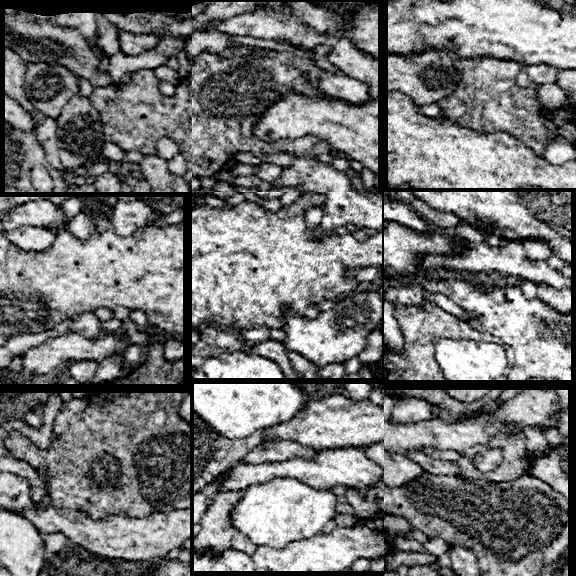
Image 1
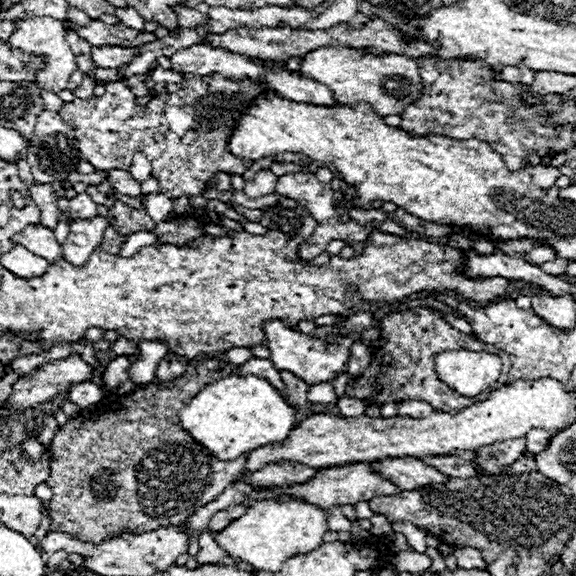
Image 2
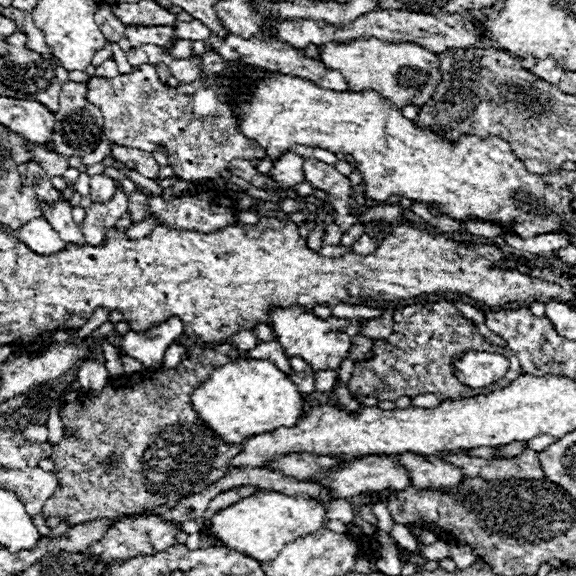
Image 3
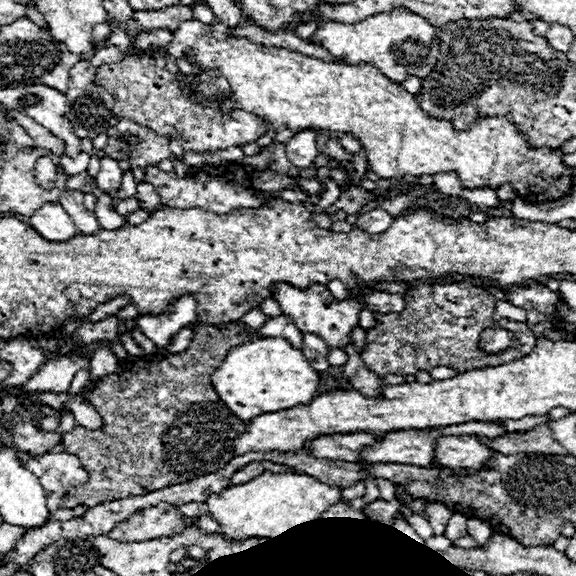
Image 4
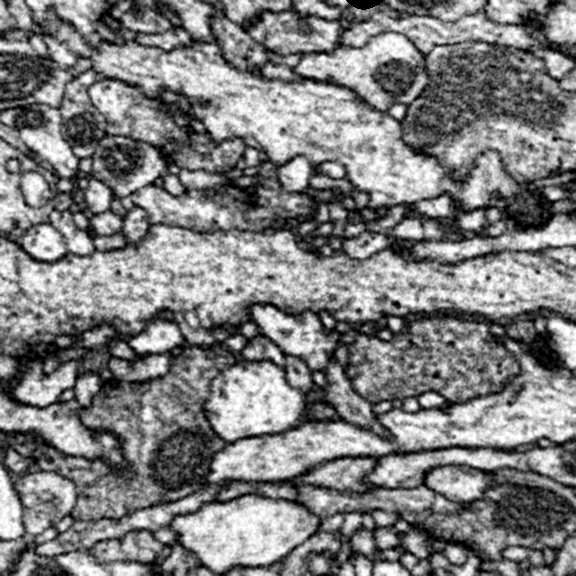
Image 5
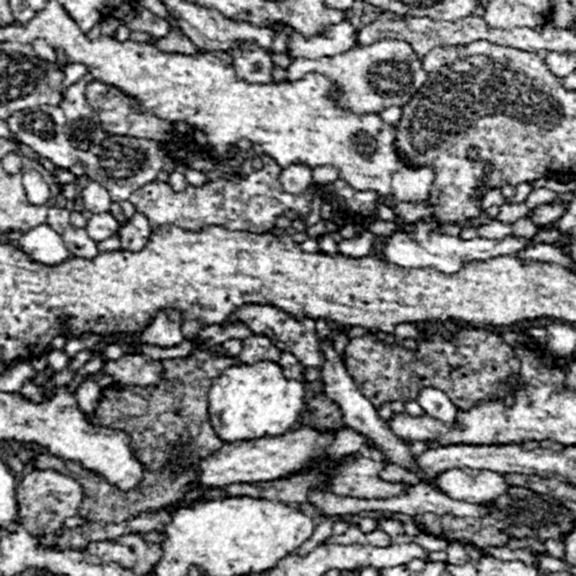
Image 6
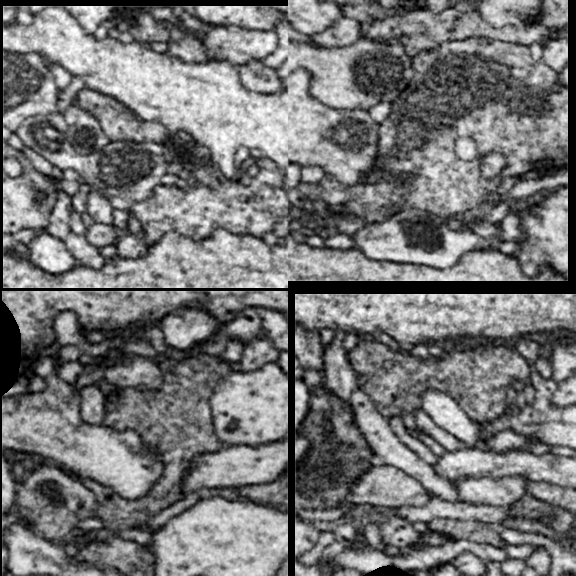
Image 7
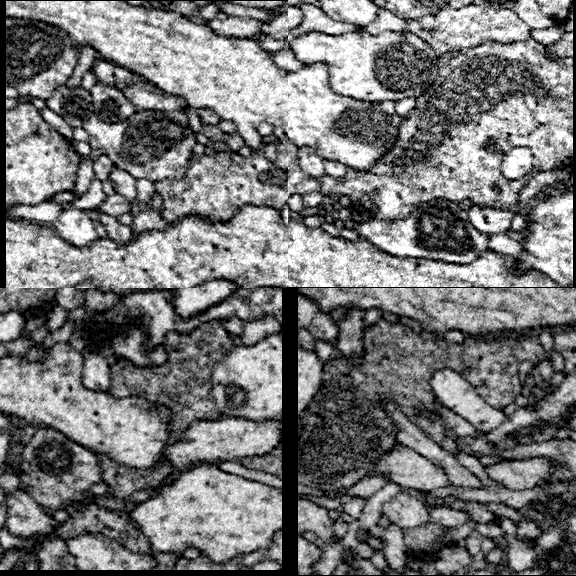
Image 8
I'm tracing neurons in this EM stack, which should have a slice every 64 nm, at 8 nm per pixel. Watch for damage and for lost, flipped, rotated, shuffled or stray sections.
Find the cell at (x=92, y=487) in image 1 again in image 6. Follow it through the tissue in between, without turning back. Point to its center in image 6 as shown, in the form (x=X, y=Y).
(x=169, y=427)

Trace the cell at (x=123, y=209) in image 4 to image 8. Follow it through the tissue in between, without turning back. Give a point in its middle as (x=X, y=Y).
(x=117, y=206)

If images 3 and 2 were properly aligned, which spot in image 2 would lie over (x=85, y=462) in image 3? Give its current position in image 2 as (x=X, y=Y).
(x=81, y=487)

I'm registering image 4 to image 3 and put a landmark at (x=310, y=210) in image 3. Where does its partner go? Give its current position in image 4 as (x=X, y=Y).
(x=320, y=186)

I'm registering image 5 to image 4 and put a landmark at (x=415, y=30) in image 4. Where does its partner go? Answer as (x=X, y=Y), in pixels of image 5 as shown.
(x=408, y=56)

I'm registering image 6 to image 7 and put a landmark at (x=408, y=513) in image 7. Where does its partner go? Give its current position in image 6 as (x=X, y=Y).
(x=402, y=508)

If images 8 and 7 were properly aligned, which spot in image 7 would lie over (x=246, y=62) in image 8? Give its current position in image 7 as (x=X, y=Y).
(x=219, y=88)

